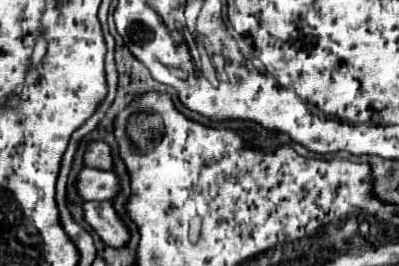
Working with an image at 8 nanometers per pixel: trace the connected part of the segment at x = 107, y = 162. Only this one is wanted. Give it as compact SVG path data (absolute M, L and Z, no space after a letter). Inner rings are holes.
M89 140L87 142L87 150L83 154L83 162L85 162L85 166L97 168L97 170L111 170L113 168L111 150L103 140Z

